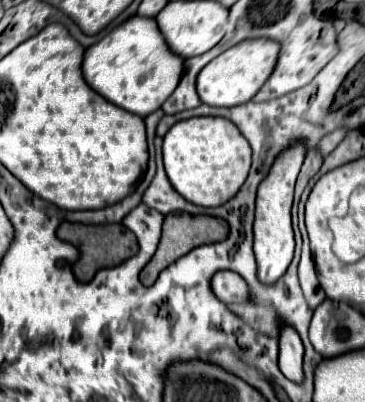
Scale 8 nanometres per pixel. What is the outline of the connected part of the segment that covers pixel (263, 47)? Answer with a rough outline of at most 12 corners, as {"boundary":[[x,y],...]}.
{"boundary":[[279,44],[229,48],[198,74],[209,106],[249,102],[273,72]]}

